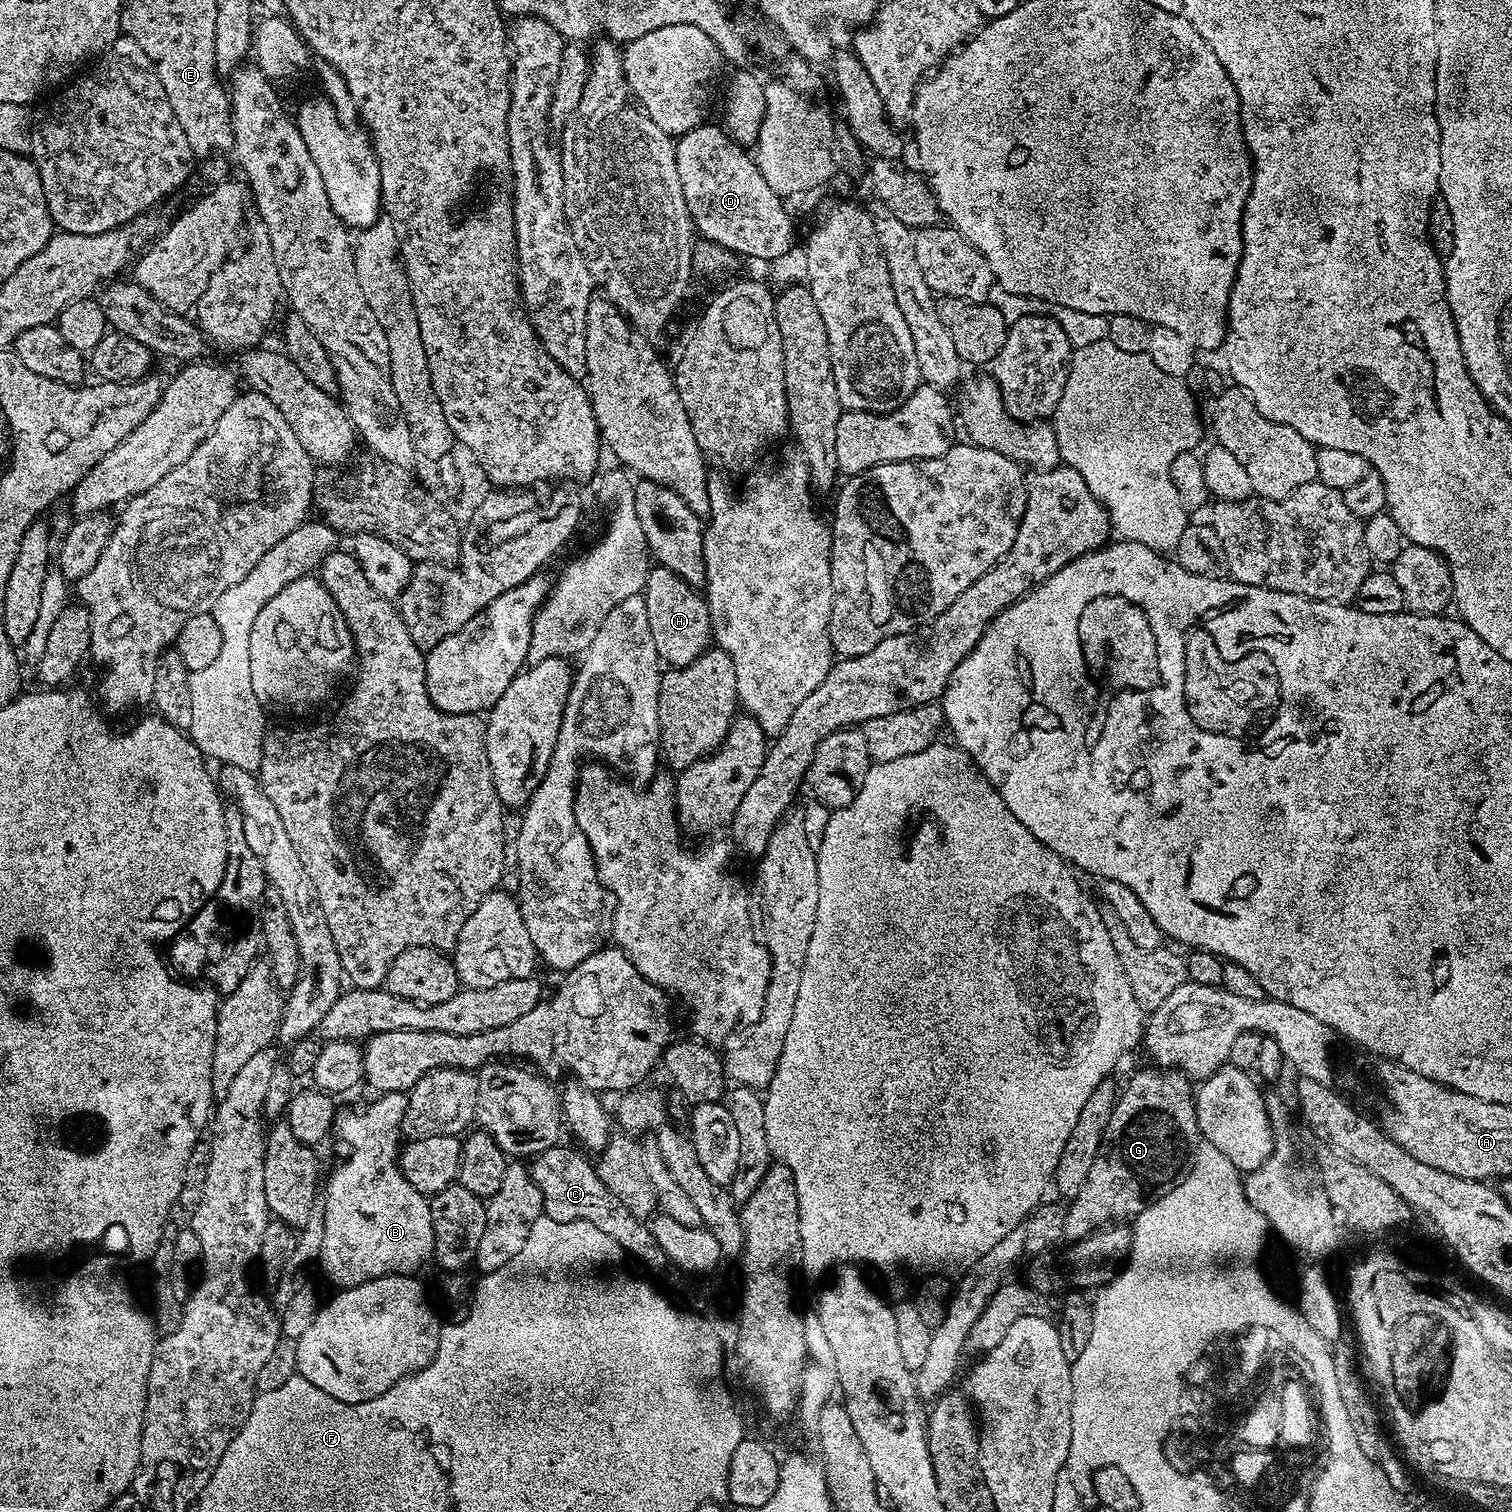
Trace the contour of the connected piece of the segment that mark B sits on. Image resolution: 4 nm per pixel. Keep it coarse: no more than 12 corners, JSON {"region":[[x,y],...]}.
{"region":[[405,1093],[341,1111],[319,1267],[340,1284],[434,1256],[398,1159]]}

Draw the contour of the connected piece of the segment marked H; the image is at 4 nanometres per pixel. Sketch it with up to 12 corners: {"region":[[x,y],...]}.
{"region":[[649,567],[642,595],[665,665],[713,643],[708,601],[674,570]]}

